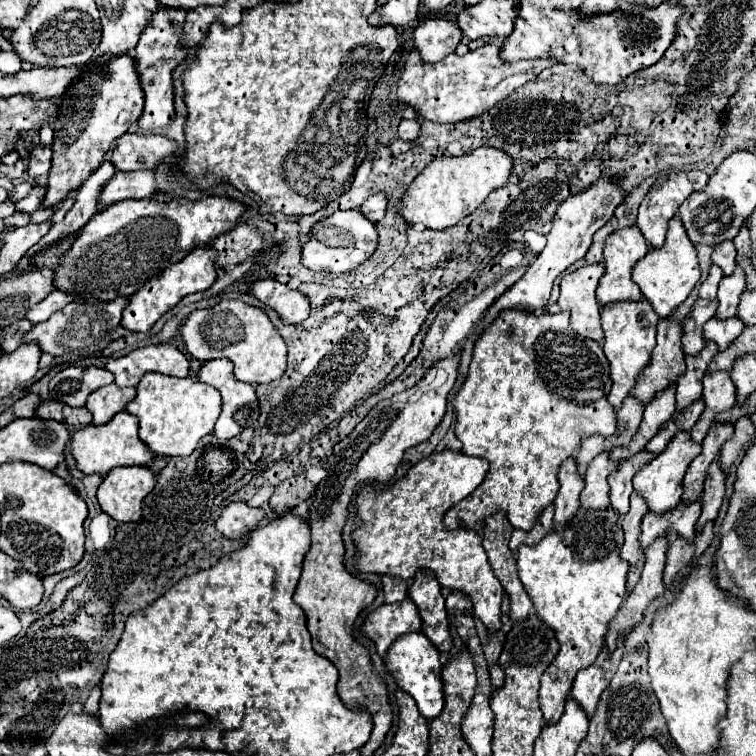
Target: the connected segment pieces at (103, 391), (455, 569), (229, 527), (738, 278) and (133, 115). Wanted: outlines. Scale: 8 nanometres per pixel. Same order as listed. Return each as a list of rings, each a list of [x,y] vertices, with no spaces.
[[[115,383],[107,385],[107,387],[101,387],[97,391],[93,391],[89,397],[87,397],[87,409],[89,413],[93,415],[93,423],[95,425],[101,425],[101,423],[107,423],[115,413],[123,411],[125,405],[135,397],[135,389],[133,387],[117,387]]]
[[[441,451],[421,459],[391,487],[379,489],[383,493],[373,493],[373,487],[361,489],[357,495],[361,527],[351,533],[357,547],[355,569],[359,573],[395,575],[405,581],[413,579],[417,569],[431,569],[441,587],[457,589],[473,599],[475,615],[489,631],[499,631],[503,587],[489,567],[481,537],[475,531],[447,531],[443,527],[445,513],[481,485],[487,469],[489,463],[481,457],[469,457],[461,451]]]
[[[245,501],[229,503],[217,519],[217,531],[227,539],[241,539],[265,521],[265,511],[247,505]]]
[[[741,267],[735,269],[733,275],[723,277],[719,283],[719,307],[715,313],[715,319],[729,319],[737,315],[737,305],[739,305],[739,295],[745,291],[747,281],[745,281],[745,273],[741,271]]]
[[[129,53],[121,57],[101,55],[99,59],[85,63],[81,79],[73,81],[73,85],[59,97],[57,117],[53,121],[53,167],[49,171],[47,195],[43,201],[45,207],[57,207],[69,191],[83,185],[91,171],[105,159],[111,143],[137,123],[143,113],[143,101],[141,79],[137,79],[137,61],[133,61]]]

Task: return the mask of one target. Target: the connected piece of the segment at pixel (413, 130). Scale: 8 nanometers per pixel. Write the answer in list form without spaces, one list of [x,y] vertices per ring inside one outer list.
[[[403,119],[401,123],[399,123],[399,137],[403,139],[403,141],[415,141],[417,137],[419,137],[419,123],[415,121],[415,119]]]

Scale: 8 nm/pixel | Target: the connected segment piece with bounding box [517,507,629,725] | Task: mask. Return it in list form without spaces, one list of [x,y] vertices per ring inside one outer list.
[[[609,507],[605,511],[577,511],[577,515],[567,523],[565,529],[553,531],[541,539],[539,545],[529,547],[521,545],[517,549],[517,569],[519,579],[531,597],[537,617],[545,621],[555,631],[559,653],[553,659],[553,663],[547,667],[547,671],[541,677],[541,691],[539,691],[539,703],[543,711],[543,719],[547,725],[553,725],[561,719],[565,701],[569,697],[569,689],[573,685],[573,677],[595,663],[603,649],[603,639],[609,629],[609,621],[615,617],[617,609],[621,607],[623,595],[625,595],[625,579],[629,563],[619,557],[619,549],[623,545],[623,529],[619,525],[617,513]]]

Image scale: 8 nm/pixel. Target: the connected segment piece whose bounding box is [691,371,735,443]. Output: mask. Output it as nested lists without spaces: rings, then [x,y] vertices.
[[[713,373],[703,377],[703,401],[705,411],[701,413],[701,419],[691,431],[691,439],[695,443],[701,443],[709,431],[709,427],[715,423],[715,417],[721,411],[729,411],[735,405],[735,385],[729,377],[729,373]]]

